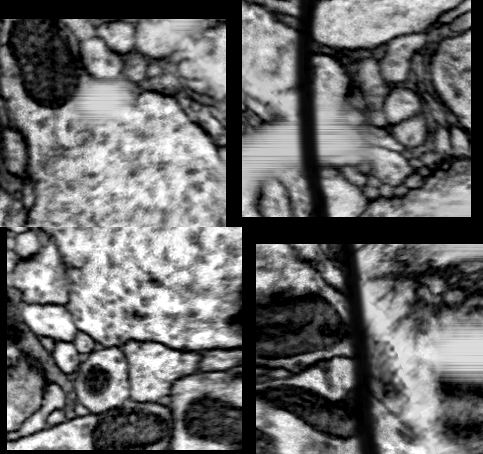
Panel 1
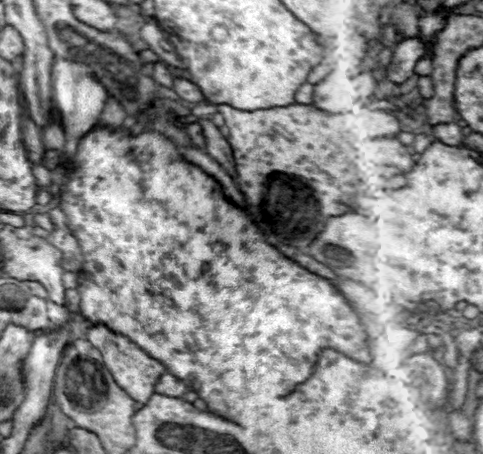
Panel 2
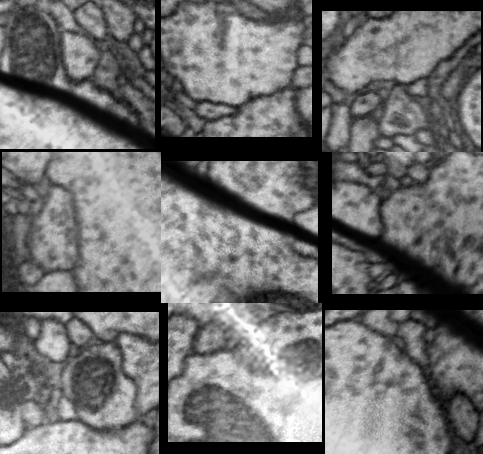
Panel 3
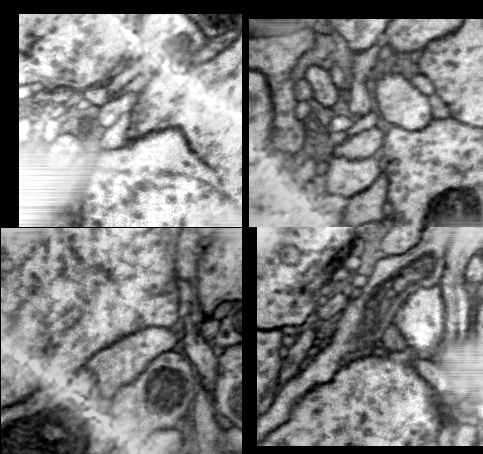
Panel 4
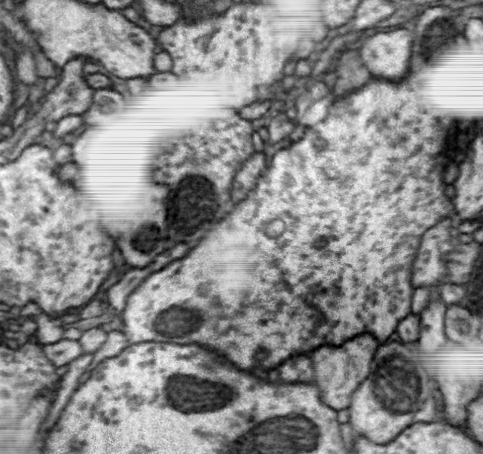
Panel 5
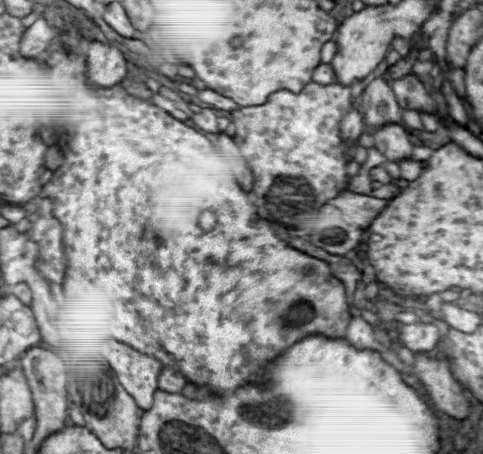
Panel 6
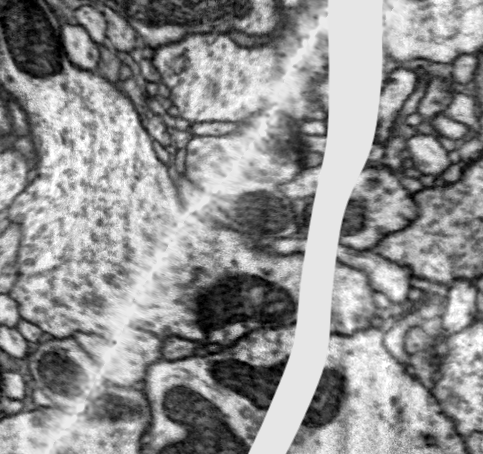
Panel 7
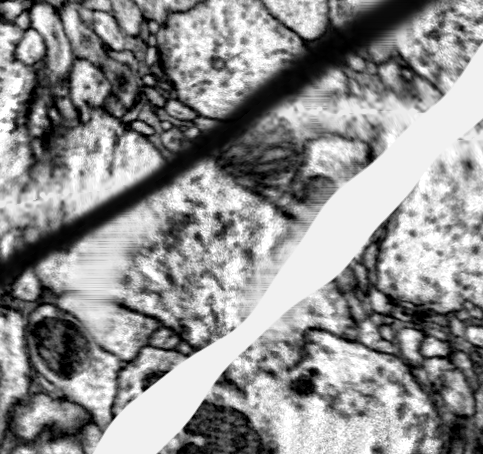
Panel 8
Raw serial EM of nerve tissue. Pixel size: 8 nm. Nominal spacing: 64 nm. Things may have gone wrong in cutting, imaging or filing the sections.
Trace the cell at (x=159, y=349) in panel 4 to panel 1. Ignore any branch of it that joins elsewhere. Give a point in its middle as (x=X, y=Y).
(x=154, y=368)

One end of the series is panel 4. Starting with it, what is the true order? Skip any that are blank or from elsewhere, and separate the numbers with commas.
4, 2, 8, 6, 5, 3, 7, 1

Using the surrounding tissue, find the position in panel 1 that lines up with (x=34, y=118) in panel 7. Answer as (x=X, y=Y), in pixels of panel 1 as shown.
(x=36, y=150)

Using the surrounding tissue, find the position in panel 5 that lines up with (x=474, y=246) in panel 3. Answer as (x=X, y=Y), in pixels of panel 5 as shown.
(x=0, y=246)

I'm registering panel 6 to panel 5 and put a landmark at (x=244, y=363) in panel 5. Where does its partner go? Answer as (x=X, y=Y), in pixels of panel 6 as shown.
(x=220, y=374)

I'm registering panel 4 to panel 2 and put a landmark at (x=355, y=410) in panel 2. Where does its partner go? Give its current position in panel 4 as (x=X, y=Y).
(x=143, y=180)

